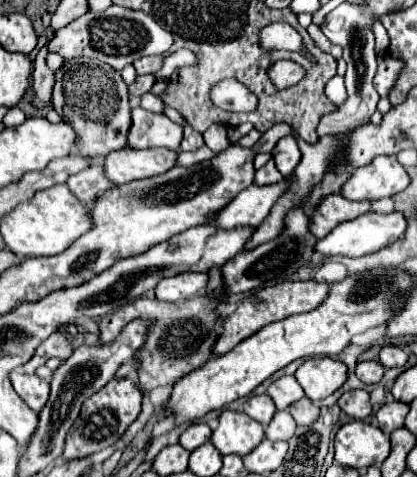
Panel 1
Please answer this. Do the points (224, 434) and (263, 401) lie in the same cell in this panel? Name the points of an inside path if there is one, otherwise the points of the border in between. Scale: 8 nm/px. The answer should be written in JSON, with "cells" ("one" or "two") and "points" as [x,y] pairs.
{"cells":"two","points":[[241,409],[246,414],[248,414],[250,418],[253,418],[254,420],[256,420],[256,422],[261,422],[265,427]]}

